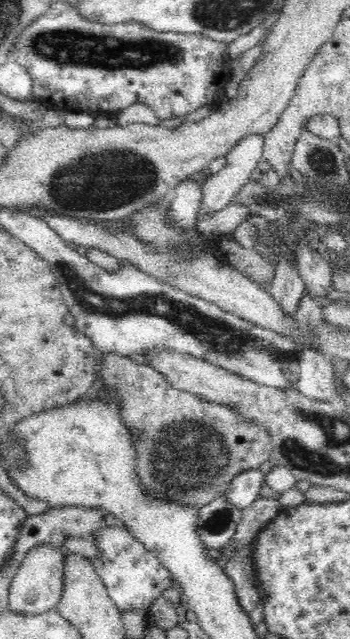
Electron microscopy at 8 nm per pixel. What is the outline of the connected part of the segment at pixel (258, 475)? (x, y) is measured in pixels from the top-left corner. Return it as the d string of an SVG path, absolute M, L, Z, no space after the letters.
M259 468L243 470L239 476L231 480L225 494L227 502L239 510L251 506L258 499L259 489L263 482L264 474Z

